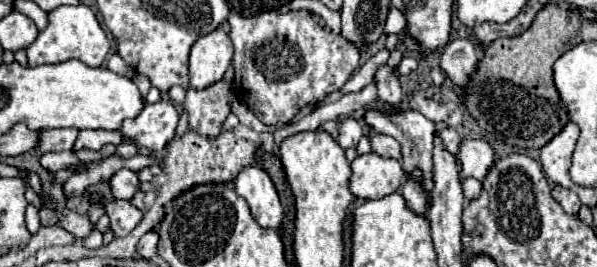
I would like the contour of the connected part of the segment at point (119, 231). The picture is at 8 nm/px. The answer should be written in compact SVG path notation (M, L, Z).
M112 200L106 204L106 214L110 216L110 226L114 236L126 236L142 220L144 212L132 204L132 200Z

